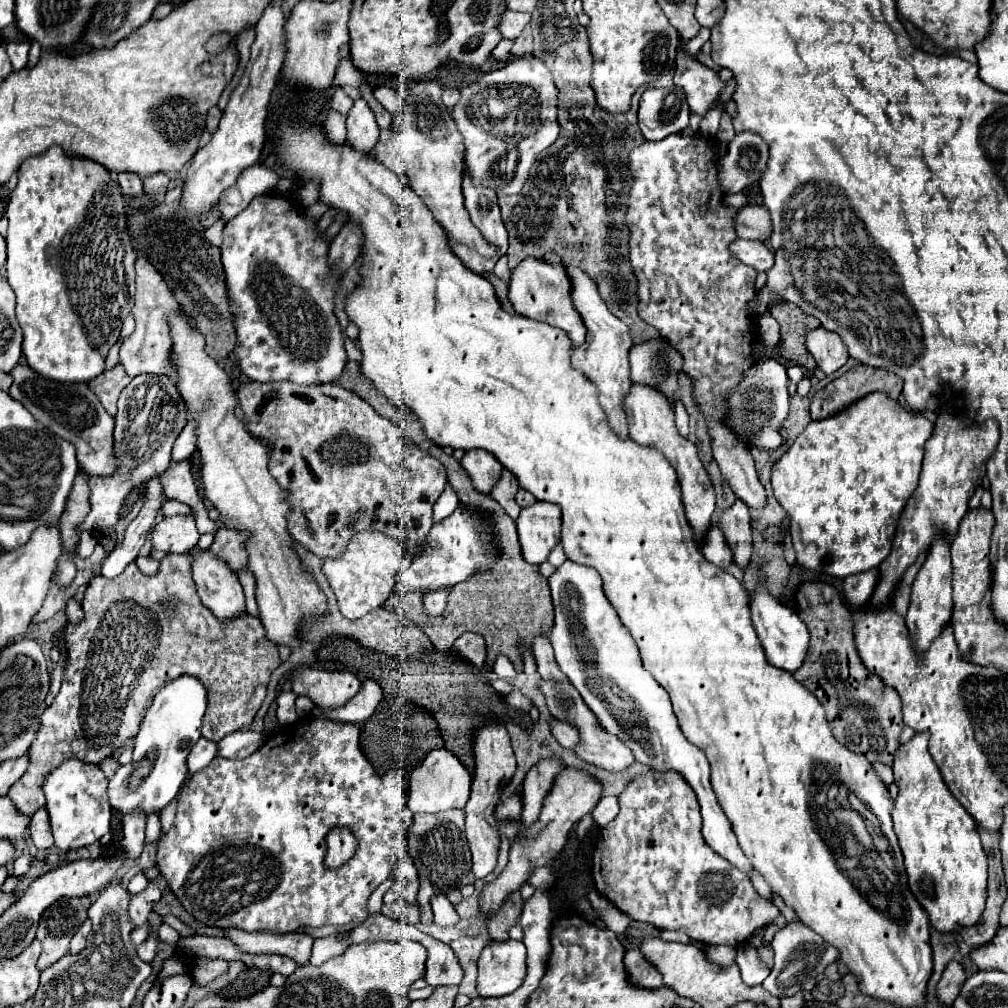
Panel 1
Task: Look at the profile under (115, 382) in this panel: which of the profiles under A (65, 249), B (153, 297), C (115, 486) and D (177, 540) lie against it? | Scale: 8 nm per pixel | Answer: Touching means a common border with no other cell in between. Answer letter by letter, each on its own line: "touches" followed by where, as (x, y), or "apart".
A: touches (95, 377)
B: touches (124, 370)
C: touches (119, 396)
D: apart

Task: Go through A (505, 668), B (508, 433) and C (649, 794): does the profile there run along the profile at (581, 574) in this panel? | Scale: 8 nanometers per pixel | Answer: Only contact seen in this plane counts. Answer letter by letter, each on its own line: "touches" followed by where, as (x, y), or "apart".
A: apart
B: touches (671, 705)
C: touches (701, 817)

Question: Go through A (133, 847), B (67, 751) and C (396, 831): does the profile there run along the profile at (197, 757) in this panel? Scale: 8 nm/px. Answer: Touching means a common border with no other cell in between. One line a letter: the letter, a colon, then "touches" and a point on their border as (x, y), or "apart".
A: apart
B: touches (210, 739)
C: touches (205, 766)

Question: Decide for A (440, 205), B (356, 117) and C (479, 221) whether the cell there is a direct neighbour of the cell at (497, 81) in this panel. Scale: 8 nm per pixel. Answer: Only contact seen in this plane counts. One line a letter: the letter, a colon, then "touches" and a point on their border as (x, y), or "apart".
A: touches (461, 137)
B: apart
C: touches (480, 184)

